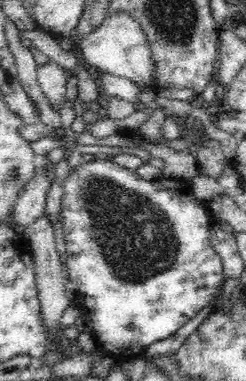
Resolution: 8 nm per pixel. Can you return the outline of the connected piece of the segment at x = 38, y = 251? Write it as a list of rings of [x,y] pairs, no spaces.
[[[43,214],[33,225],[27,226],[23,230],[23,236],[28,241],[28,245],[34,260],[34,271],[36,274],[36,287],[39,291],[39,301],[41,301],[41,317],[43,317],[43,325],[47,329],[47,335],[51,337],[51,341],[60,345],[59,336],[63,336],[64,326],[59,323],[59,319],[63,311],[70,305],[70,300],[65,296],[65,287],[62,283],[61,261],[59,261],[59,253],[57,253],[57,242],[55,242],[55,232],[53,231],[52,222],[47,214]]]

